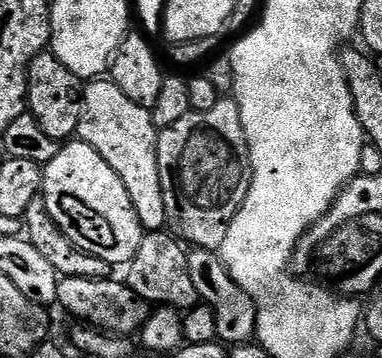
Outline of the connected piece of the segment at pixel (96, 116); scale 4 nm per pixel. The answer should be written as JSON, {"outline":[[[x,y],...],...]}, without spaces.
{"outline":[[[99,78],[89,81],[82,89],[82,113],[80,114],[80,126],[76,133],[77,139],[83,140],[112,170],[120,182],[124,182],[124,190],[128,190],[128,198],[132,198],[132,210],[136,210],[136,218],[140,218],[140,226],[146,232],[160,232],[167,227],[166,219],[168,210],[164,210],[164,190],[160,186],[160,162],[158,161],[158,134],[159,129],[154,125],[154,119],[150,116],[150,109],[144,106],[136,106],[120,86],[116,86],[109,78]]]}

